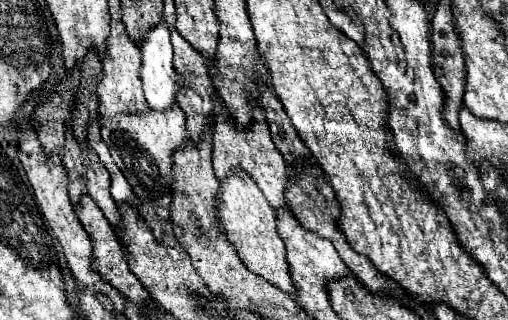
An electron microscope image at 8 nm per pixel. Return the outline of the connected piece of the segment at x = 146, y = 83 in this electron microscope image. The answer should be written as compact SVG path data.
M165 22L151 26L139 42L141 82L145 100L153 110L167 110L181 90L181 76L173 68L173 48Z

